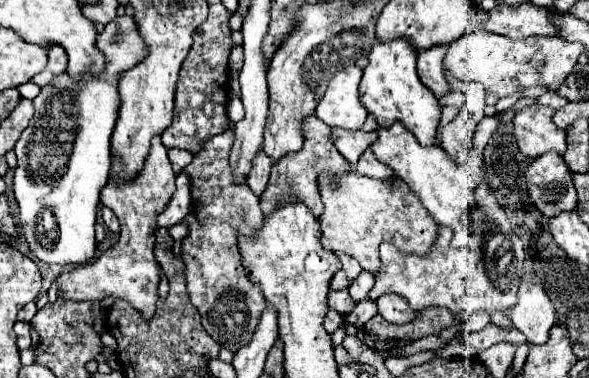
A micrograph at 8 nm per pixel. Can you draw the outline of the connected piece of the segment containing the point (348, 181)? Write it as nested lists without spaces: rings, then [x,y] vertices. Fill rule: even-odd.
[[[348,170],[344,174],[322,172],[318,186],[324,202],[324,212],[320,216],[322,246],[330,252],[344,252],[356,258],[364,270],[376,274],[380,268],[378,246],[384,240],[392,240],[404,252],[426,254],[430,250],[438,226],[420,198],[398,176],[376,180],[362,176],[358,170]]]

